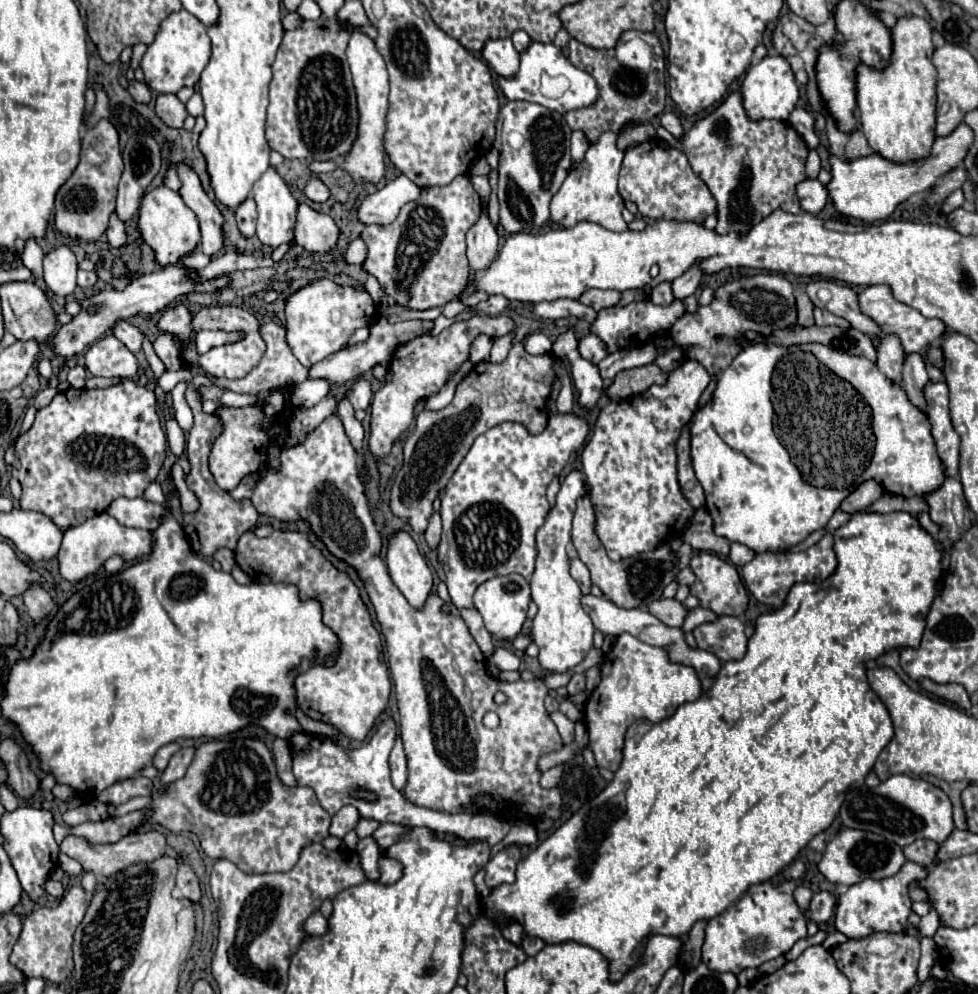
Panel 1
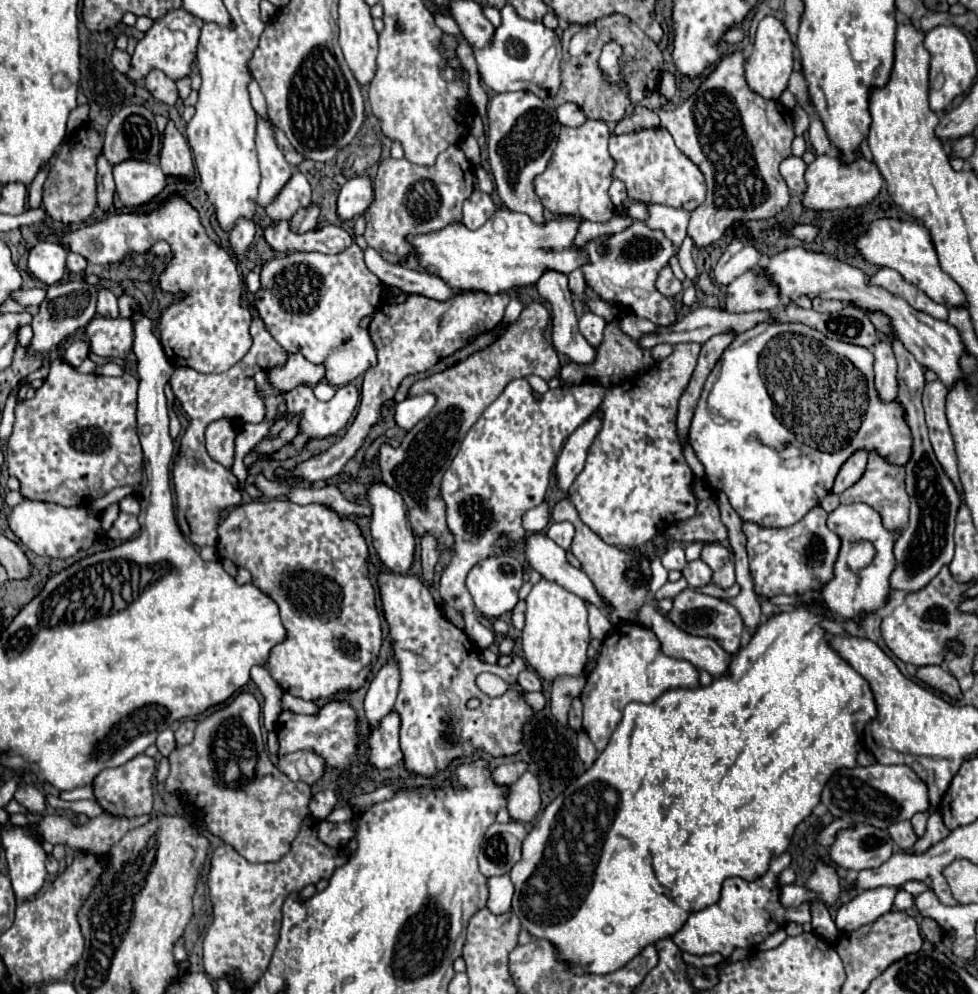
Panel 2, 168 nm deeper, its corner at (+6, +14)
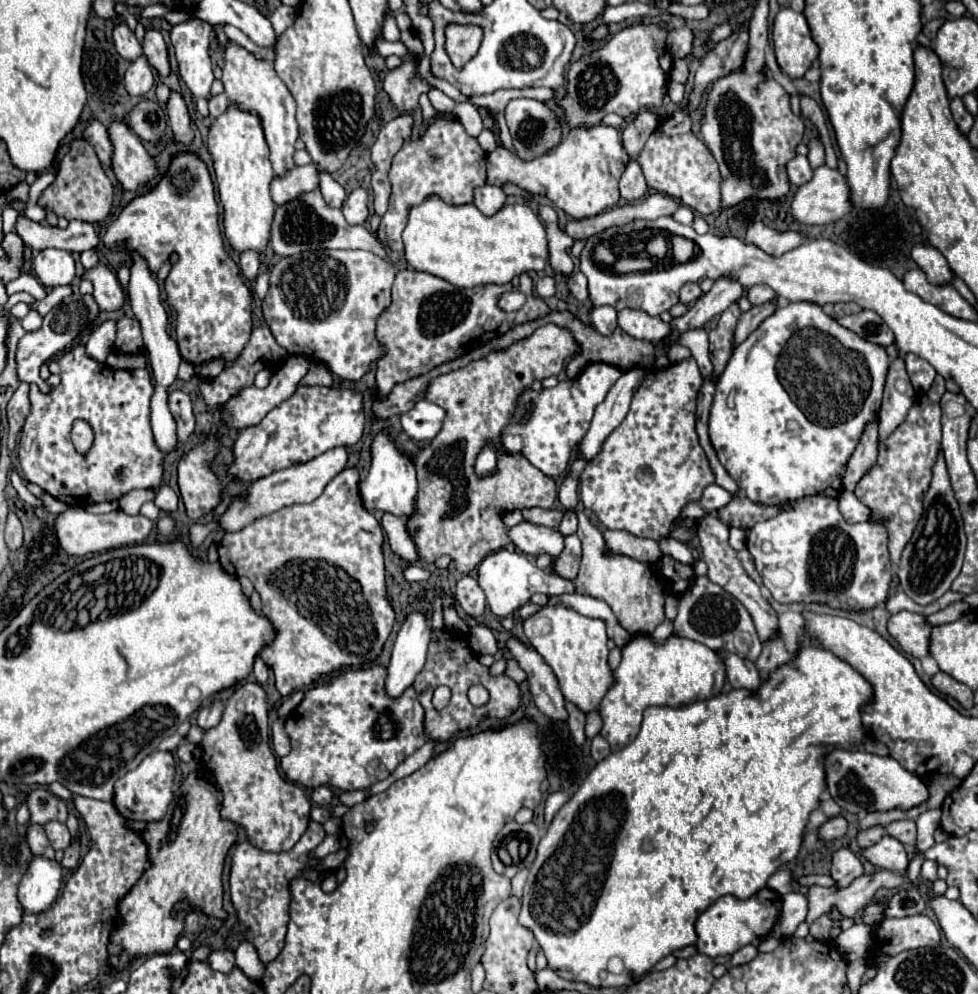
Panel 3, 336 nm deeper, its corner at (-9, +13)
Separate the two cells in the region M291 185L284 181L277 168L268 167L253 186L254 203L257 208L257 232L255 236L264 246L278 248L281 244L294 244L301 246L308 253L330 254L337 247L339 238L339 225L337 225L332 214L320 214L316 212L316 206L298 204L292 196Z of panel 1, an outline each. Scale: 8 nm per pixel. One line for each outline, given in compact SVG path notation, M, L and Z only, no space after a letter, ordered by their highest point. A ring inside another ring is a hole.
M268 167L253 186L254 203L257 208L257 232L255 236L264 246L278 248L281 244L293 244L298 201L292 196L291 185L284 181L277 168Z
M298 204L293 230L293 244L301 246L308 253L330 254L337 247L339 225L332 214L316 212L316 206Z

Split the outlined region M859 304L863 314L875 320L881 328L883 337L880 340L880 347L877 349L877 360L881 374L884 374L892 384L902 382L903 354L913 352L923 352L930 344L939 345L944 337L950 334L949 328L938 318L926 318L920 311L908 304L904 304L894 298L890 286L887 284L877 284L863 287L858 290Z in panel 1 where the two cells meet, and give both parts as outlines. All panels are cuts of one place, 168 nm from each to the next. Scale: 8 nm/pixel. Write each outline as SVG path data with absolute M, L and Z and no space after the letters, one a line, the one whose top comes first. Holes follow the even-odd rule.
M877 284L863 287L858 290L859 304L863 314L875 320L881 328L883 335L895 334L903 344L905 353L923 352L930 344L939 345L944 337L950 334L949 328L938 318L926 318L920 311L908 304L904 304L894 298L890 286Z
M885 334L881 337L880 347L877 349L877 360L881 374L884 374L892 384L896 385L902 382L902 367L905 350L898 336L895 334Z

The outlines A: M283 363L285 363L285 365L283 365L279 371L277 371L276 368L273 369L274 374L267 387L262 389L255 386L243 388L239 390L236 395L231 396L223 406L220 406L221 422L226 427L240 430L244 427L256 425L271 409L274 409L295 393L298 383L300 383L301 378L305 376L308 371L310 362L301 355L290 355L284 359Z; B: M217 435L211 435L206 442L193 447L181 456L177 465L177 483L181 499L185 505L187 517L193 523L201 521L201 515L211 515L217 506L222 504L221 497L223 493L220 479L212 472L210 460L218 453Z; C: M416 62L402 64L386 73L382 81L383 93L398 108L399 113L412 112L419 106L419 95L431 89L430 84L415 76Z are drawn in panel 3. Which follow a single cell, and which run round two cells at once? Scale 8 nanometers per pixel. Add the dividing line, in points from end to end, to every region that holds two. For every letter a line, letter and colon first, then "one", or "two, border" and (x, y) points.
A: one
B: one
C: one

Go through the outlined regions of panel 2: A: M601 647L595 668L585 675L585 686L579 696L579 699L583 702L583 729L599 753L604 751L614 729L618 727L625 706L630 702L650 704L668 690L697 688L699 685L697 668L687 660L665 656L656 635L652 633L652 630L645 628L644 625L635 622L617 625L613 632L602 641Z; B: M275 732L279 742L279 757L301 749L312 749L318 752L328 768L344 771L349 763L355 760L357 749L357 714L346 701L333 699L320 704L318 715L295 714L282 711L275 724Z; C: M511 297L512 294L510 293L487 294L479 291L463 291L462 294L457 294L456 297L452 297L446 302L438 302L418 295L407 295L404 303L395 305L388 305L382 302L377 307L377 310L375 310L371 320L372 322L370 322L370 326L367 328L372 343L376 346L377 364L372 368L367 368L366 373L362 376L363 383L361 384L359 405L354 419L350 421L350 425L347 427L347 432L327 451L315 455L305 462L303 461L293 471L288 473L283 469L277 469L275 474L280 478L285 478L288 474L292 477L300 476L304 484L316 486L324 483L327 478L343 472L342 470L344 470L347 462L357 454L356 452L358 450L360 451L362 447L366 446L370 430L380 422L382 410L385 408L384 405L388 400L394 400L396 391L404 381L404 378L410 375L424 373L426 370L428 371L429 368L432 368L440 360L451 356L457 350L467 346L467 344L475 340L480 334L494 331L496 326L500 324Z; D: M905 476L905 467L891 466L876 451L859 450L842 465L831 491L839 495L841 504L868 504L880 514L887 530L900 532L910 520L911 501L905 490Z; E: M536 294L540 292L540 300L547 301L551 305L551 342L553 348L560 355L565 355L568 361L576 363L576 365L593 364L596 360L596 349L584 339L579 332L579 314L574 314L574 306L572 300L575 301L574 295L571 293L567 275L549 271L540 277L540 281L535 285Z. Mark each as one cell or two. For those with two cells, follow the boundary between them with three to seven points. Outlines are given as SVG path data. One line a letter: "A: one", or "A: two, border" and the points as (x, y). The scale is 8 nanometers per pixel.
A: one
B: one
C: one
D: two, border (869, 453), (865, 470), (859, 480), (838, 494)
E: one

